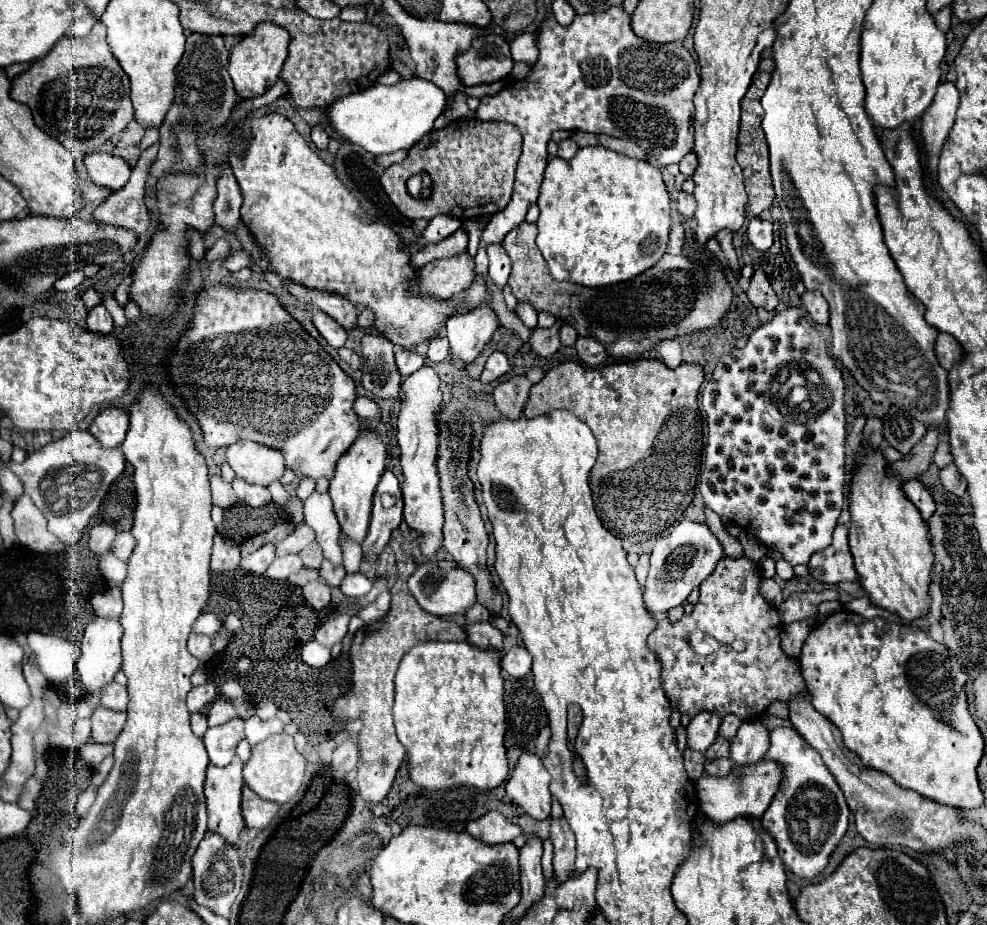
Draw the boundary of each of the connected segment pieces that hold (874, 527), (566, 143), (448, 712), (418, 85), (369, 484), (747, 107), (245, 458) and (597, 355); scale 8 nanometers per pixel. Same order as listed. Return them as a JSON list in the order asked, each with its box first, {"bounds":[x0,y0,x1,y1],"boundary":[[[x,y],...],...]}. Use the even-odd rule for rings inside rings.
[{"bounds":[849,453,935,625],"boundary":[[[865,453],[865,461],[851,481],[849,547],[859,583],[867,591],[871,603],[897,615],[901,625],[911,625],[911,621],[929,613],[929,585],[935,555],[925,521],[917,507],[905,499],[901,481],[885,475],[885,467],[887,463],[881,453]]]},{"bounds":[559,139,577,159],"boundary":[[[563,139],[561,143],[559,143],[559,157],[565,157],[565,159],[569,159],[569,157],[573,157],[575,153],[577,153],[577,143],[573,141],[573,139]]]},{"bounds":[395,641,509,789],"boundary":[[[429,641],[413,647],[403,659],[395,675],[395,731],[407,749],[407,769],[413,785],[423,789],[447,789],[453,785],[469,785],[475,789],[495,789],[509,773],[505,749],[505,703],[501,655],[481,651],[465,641]]]},{"bounds":[327,77,447,155],"boundary":[[[413,77],[393,87],[373,83],[365,91],[345,95],[329,105],[327,115],[341,137],[363,147],[371,155],[383,155],[397,149],[411,149],[419,143],[433,129],[433,121],[445,111],[445,105],[447,95],[441,87],[427,79]]]},{"bounds":[329,431,387,541],"boundary":[[[365,431],[361,433],[361,439],[357,439],[357,443],[353,443],[353,447],[337,463],[335,477],[331,479],[329,485],[329,497],[333,501],[333,511],[337,515],[341,533],[353,541],[363,541],[369,531],[373,495],[385,471],[385,459],[387,459],[387,451],[381,439],[373,431]]]},{"bounds":[737,59,773,215],"boundary":[[[761,59],[757,75],[753,75],[753,83],[749,85],[749,91],[745,93],[743,101],[741,101],[741,129],[739,129],[739,153],[737,153],[737,163],[743,169],[743,181],[745,181],[745,191],[747,191],[747,205],[745,209],[751,215],[761,215],[765,213],[771,203],[773,203],[773,183],[771,183],[771,175],[769,175],[769,155],[767,155],[767,141],[761,129],[761,121],[763,121],[763,107],[761,107],[761,95],[767,89],[767,83],[771,79],[773,73],[773,61],[771,59]]]},{"bounds":[225,441,285,485],"boundary":[[[237,441],[233,447],[225,451],[227,463],[235,471],[235,477],[251,483],[263,485],[281,479],[285,467],[281,455],[277,451],[269,451],[269,447],[261,447],[249,441]]]},{"bounds":[575,337,607,367],"boundary":[[[579,337],[575,343],[575,351],[577,351],[579,361],[587,367],[599,367],[607,359],[605,349],[593,337]]]}]

